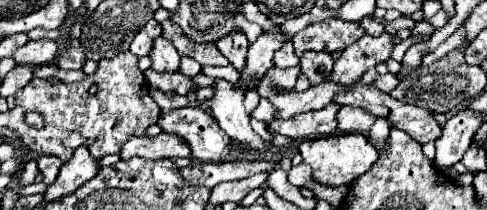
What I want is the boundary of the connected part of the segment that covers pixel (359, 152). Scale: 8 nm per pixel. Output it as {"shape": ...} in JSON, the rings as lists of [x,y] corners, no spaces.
{"shape":[[[360,133],[308,139],[308,141],[302,141],[298,149],[300,149],[300,155],[302,155],[304,163],[312,167],[312,179],[320,185],[330,185],[330,187],[350,185],[354,179],[364,175],[378,159],[378,151]]]}

